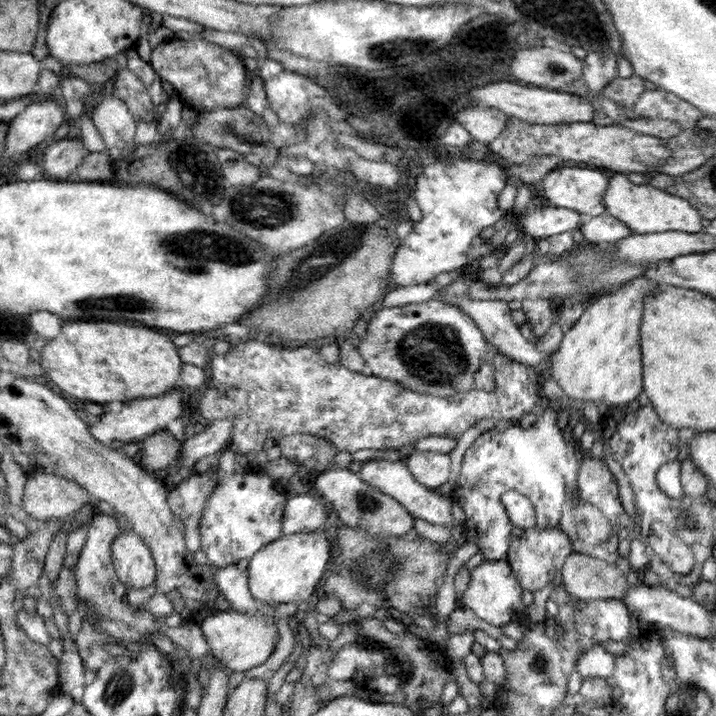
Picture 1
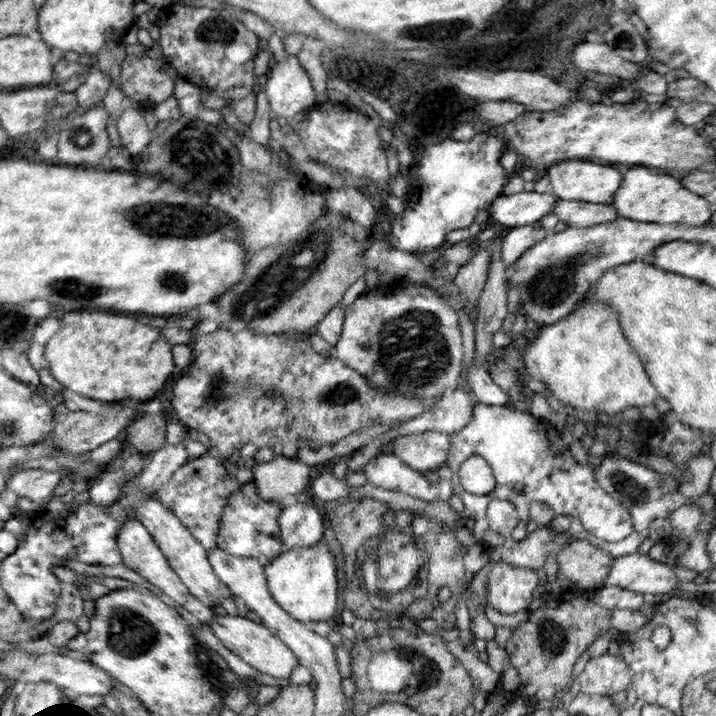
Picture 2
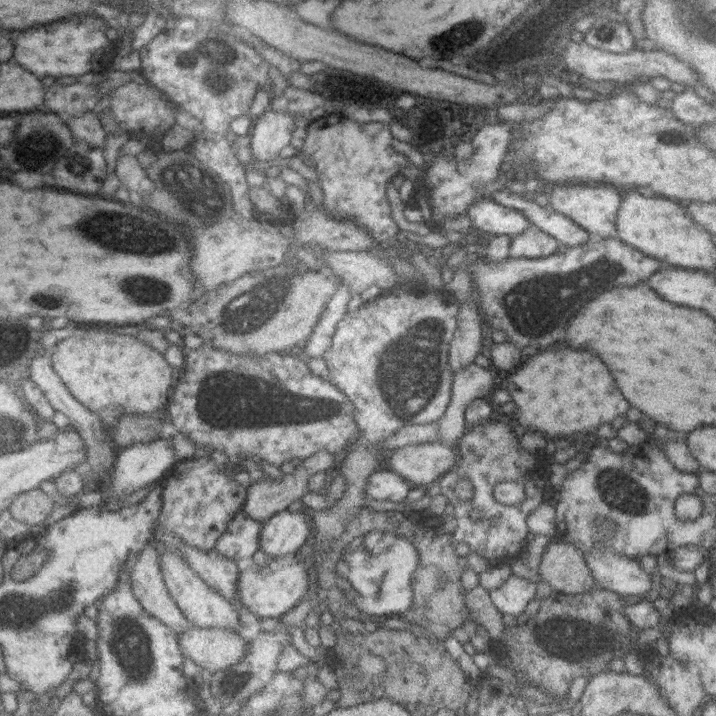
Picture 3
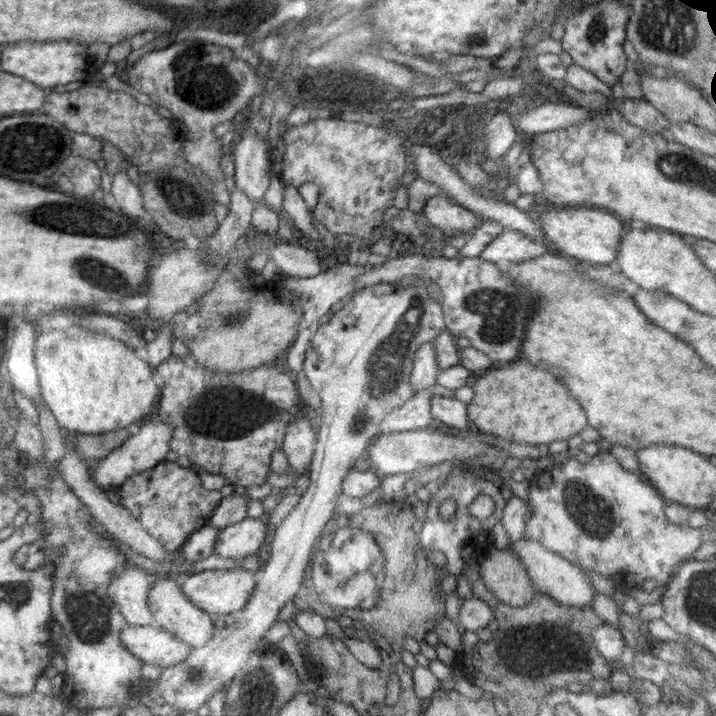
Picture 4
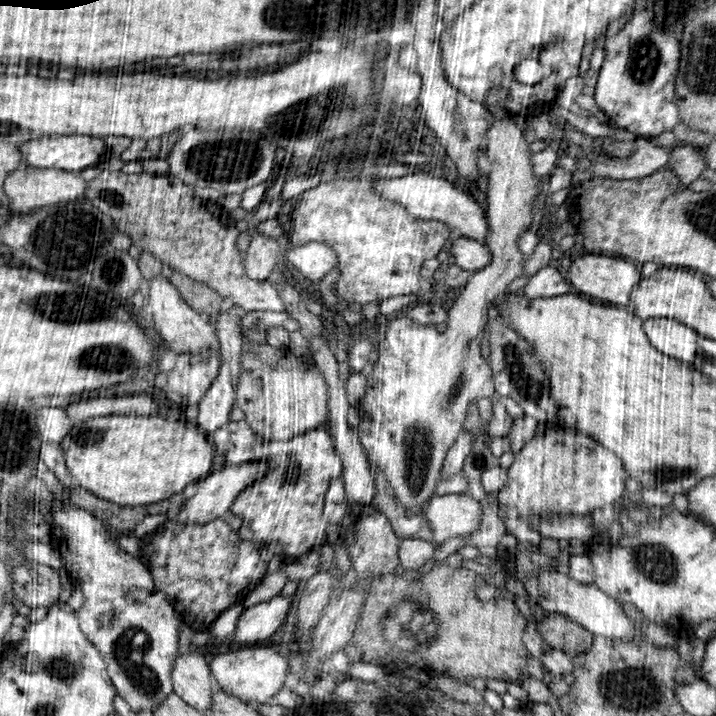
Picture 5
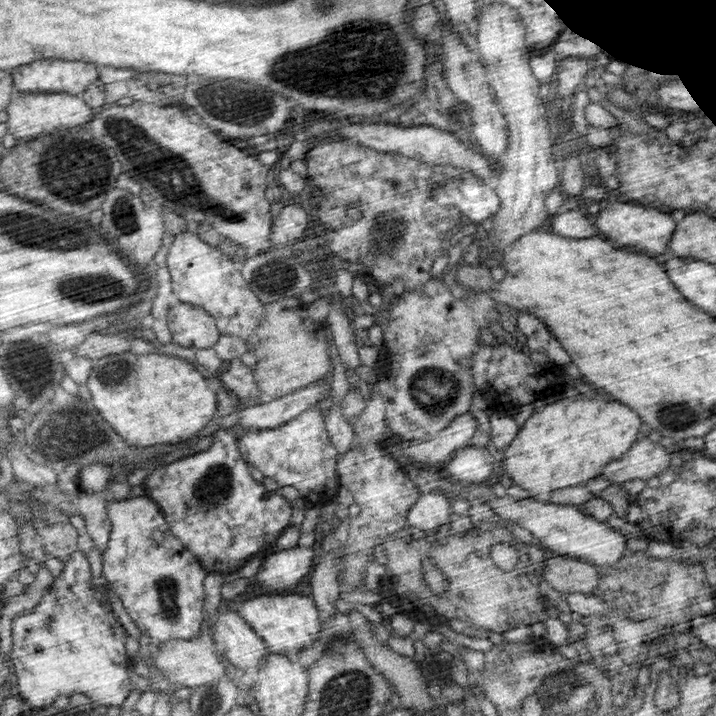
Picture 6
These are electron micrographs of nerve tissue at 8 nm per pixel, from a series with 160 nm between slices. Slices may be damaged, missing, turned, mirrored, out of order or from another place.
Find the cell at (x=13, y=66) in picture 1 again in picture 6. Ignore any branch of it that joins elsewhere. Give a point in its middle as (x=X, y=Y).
(x=29, y=113)

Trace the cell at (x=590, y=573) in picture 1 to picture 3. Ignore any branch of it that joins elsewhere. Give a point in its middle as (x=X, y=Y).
(x=565, y=568)

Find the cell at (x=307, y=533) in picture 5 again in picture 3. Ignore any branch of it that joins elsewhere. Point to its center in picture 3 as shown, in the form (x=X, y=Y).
(x=271, y=406)

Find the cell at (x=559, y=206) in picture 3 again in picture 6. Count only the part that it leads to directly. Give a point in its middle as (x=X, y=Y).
(x=634, y=226)

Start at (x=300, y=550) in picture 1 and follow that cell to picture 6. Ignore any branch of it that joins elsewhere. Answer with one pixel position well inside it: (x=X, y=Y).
(x=289, y=623)

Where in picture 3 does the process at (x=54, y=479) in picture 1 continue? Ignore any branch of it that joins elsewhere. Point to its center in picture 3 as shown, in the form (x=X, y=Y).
(x=34, y=508)

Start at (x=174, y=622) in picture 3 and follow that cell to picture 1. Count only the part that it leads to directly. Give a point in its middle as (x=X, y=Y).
(x=134, y=561)

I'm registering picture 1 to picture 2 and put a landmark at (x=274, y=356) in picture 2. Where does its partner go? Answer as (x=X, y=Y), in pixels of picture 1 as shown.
(x=277, y=370)

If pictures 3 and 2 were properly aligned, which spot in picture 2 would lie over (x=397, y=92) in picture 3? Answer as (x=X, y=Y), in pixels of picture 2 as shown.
(x=403, y=76)

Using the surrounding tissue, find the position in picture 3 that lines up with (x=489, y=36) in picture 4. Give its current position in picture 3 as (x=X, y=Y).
(x=485, y=30)

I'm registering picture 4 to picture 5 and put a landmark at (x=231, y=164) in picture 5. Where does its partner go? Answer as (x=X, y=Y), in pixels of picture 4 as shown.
(x=205, y=95)

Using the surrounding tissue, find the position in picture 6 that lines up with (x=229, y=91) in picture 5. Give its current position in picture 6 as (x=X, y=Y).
(x=239, y=26)

